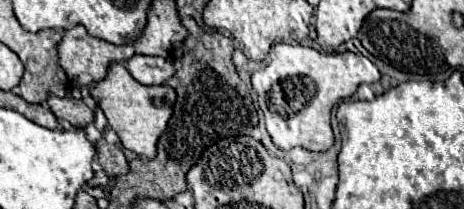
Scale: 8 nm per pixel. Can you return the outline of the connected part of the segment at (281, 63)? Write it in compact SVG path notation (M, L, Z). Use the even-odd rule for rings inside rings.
M277 44L273 48L271 55L273 55L273 58L271 58L271 62L267 66L269 64L275 66L275 72L279 76L277 80L283 86L283 94L285 94L287 104L291 108L301 108L297 112L299 140L295 138L293 130L289 128L287 116L273 116L273 112L269 112L269 116L265 116L269 136L283 150L291 150L297 144L307 148L307 150L311 150L311 152L325 152L325 150L329 150L333 146L333 130L331 130L331 124L329 124L333 106L339 100L353 96L357 86L367 84L371 88L373 83L379 82L381 79L381 73L375 64L367 60L365 56L351 51L327 54L317 52L313 48L305 48L301 44ZM313 82L315 82L315 94L313 94Z

